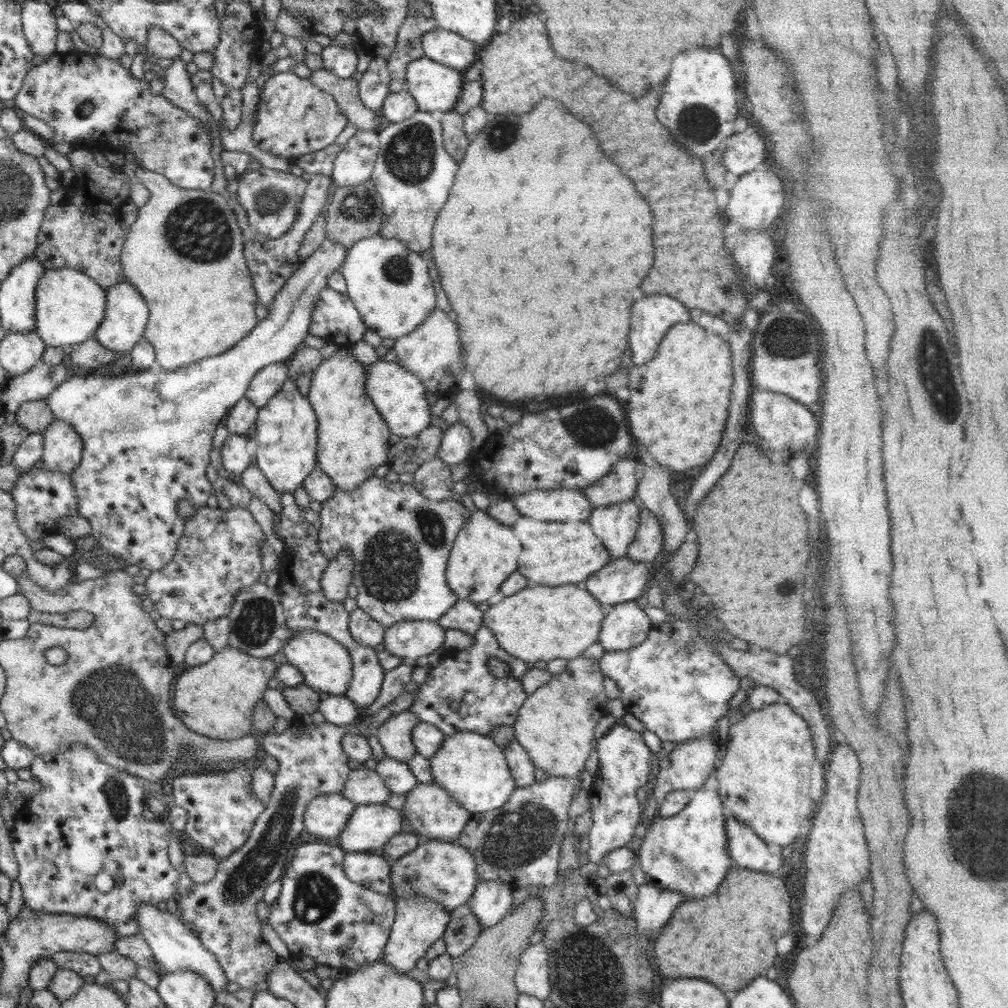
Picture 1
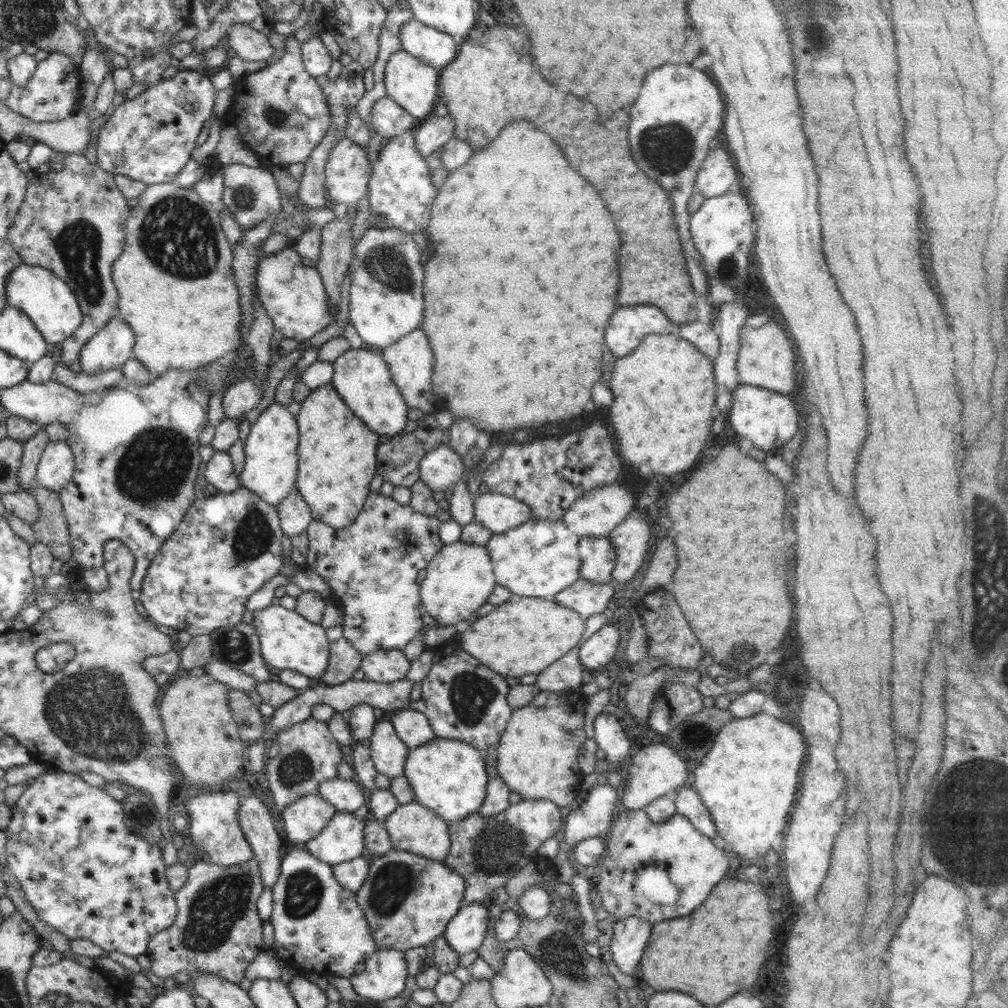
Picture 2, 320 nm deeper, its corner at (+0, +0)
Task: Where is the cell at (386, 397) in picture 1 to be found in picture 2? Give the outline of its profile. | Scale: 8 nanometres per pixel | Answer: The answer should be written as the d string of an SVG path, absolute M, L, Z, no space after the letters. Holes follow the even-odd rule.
M348 349L341 354L334 362L334 376L331 378L331 385L346 403L346 406L362 421L366 426L377 432L379 435L398 435L403 432L406 422L408 422L408 407L404 402L404 397L400 394L398 387L393 383L386 361L379 351L366 349Z

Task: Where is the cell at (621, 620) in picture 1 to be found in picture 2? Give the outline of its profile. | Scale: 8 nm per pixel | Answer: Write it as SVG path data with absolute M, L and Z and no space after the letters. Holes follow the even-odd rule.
M608 622L579 644L579 661L587 668L600 670L611 661L622 646L623 640L616 625Z

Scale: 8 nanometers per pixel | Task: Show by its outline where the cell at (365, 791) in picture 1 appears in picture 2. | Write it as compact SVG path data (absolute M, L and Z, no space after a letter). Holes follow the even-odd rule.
M336 777L318 785L317 794L325 798L337 812L353 813L367 804L368 794L355 779Z

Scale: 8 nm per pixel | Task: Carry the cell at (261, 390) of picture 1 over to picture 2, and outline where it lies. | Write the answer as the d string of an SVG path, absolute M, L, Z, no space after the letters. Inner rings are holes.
M253 377L223 389L224 418L243 418L262 398L262 387Z

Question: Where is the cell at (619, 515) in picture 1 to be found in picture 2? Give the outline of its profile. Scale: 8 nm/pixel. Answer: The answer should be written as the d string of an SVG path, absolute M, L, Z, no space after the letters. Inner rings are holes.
M608 535L598 538L582 536L579 540L579 557L582 578L590 582L609 582L615 567L615 548Z

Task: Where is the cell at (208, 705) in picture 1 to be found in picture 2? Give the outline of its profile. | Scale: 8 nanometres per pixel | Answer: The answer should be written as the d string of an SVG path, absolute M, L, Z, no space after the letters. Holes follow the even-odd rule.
M207 674L198 677L177 676L167 684L162 702L159 704L159 715L166 733L169 757L175 762L175 768L182 774L182 784L186 780L191 786L210 786L213 789L225 787L226 783L235 775L242 772L242 758L244 758L244 745L240 741L238 725L229 707L227 694L230 690L228 684L218 682Z

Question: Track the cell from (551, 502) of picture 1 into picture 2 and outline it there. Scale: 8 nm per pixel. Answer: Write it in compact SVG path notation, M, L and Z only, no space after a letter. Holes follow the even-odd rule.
M497 493L476 495L473 513L473 522L492 534L503 534L534 519L534 513L527 504Z

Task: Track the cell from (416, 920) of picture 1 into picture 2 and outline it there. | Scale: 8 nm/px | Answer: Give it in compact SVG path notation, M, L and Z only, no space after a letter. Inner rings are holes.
M378 949L350 982L354 992L364 999L359 1005L372 1006L372 1001L379 1003L398 997L406 988L408 977L404 951Z

